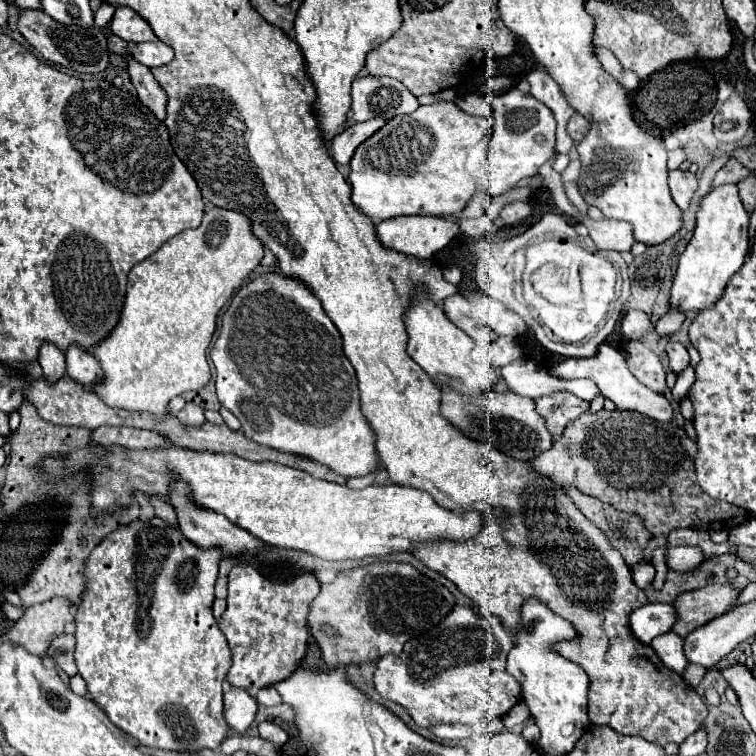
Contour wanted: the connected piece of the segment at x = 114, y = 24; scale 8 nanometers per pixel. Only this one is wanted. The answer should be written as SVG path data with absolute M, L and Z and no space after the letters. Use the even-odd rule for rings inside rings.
M117 7L113 21L111 21L111 29L113 29L113 33L117 33L121 39L125 39L129 43L157 41L157 35L149 27L149 23L145 19L141 19L141 15L137 15L129 7Z

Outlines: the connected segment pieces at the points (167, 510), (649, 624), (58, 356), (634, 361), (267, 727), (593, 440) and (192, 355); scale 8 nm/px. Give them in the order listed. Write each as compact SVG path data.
M151 497L151 499L149 499L149 503L155 507L155 515L157 517L163 519L171 526L179 528L175 509L173 509L171 505L167 505L165 501L161 501L161 499L155 499L155 497Z
M647 603L631 613L631 629L641 643L651 643L653 637L669 633L675 623L677 611L671 603Z
M43 343L39 351L39 365L43 369L43 377L49 383L55 383L65 375L65 355L55 349L51 343Z
M629 341L627 363L631 373L649 389L663 393L665 389L665 371L659 363L659 357L649 351L641 341Z
M271 721L259 723L259 735L261 735L263 739L275 743L277 747L285 745L285 741L287 741L287 733L285 733L279 725L275 725L275 723L271 723Z
M615 409L611 413L609 411L583 413L581 417L577 417L577 421L573 421L565 429L563 437L553 441L553 447L549 451L531 459L531 465L537 473L549 477L553 483L561 487L577 487L581 493L593 495L619 511L639 515L653 535L669 535L677 527L691 527L699 531L713 529L731 531L743 525L749 519L745 509L733 507L723 501L715 501L697 485L693 465L695 455L697 455L695 441L691 441L685 429L679 427L677 423L671 421L661 425L659 421L653 421L645 415Z
M211 207L203 215L203 221L197 229L187 229L185 233L179 233L177 237L161 245L153 255L139 261L129 273L125 307L121 311L117 327L105 341L101 341L91 351L91 355L105 371L103 385L93 387L99 397L113 407L165 415L169 413L169 399L191 389L201 389L211 377L207 363L207 347L215 331L217 315L231 299L231 295L261 263L261 259L263 241L253 235L249 217L231 209Z

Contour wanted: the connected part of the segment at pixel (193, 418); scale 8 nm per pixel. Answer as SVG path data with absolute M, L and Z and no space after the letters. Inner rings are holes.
M187 403L179 413L177 413L179 421L185 423L185 425L201 425L205 423L205 417L203 417L203 411L199 405L193 405L193 403Z

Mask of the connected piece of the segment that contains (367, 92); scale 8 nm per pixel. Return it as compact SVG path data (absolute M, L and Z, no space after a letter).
M357 77L351 95L351 117L359 123L375 117L389 121L395 115L413 113L419 107L415 95L401 81L391 77Z

